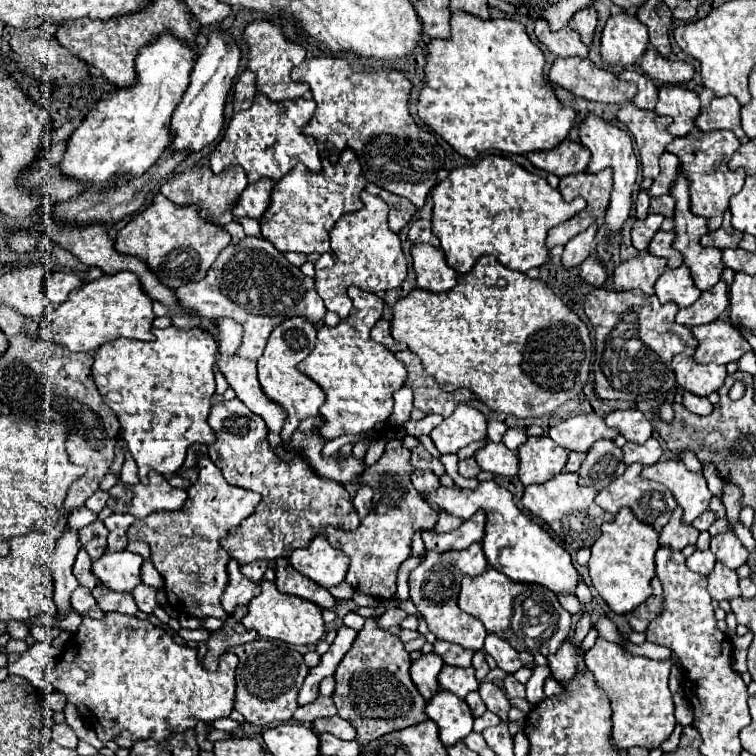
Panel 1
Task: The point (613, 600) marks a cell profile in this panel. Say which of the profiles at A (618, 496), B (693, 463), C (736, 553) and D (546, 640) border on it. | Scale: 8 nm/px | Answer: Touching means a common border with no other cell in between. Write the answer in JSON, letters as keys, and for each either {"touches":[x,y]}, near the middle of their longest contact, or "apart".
{"A":{"touches":[638,519]},"B":"apart","C":"apart","D":"apart"}

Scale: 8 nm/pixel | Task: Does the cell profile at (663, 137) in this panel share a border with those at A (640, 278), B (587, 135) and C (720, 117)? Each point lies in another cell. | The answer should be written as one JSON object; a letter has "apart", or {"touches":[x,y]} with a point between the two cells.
{"A":"apart","B":{"touches":[633,142]},"C":"apart"}

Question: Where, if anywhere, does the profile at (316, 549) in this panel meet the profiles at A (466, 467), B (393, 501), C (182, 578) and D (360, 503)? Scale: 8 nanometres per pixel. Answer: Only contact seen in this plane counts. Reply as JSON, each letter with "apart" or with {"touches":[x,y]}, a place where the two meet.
{"A":"apart","B":{"touches":[341,551]},"C":"apart","D":"apart"}

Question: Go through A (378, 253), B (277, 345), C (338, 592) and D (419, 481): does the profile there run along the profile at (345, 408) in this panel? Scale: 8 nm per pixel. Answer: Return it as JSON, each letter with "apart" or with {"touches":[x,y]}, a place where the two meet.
{"A":{"touches":[350,297]},"B":{"touches":[313,380]},"C":"apart","D":"apart"}

